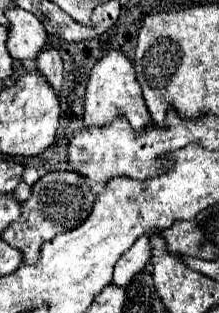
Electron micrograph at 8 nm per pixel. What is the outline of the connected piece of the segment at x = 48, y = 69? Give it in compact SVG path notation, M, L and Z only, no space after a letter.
M50 45L48 49L44 49L42 55L36 61L36 67L38 67L38 73L56 91L56 95L60 95L60 87L62 87L62 59L60 59L58 47Z

